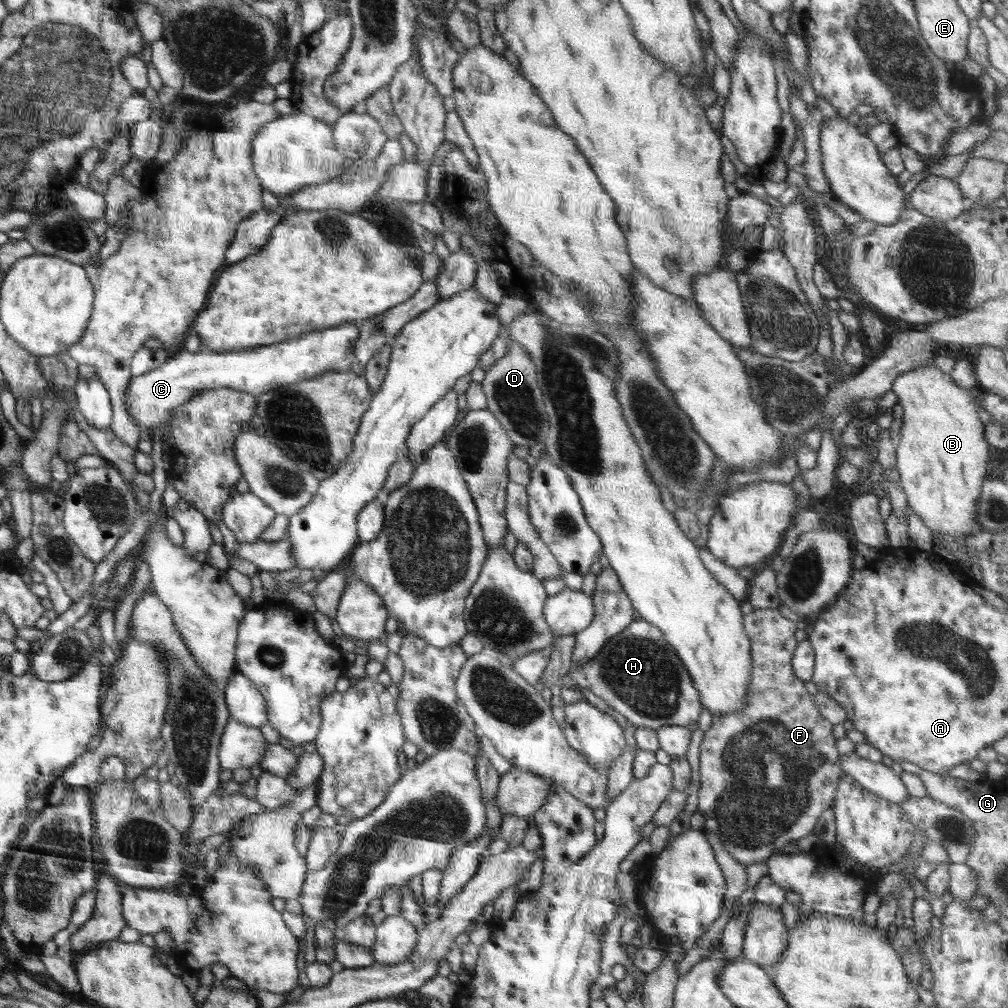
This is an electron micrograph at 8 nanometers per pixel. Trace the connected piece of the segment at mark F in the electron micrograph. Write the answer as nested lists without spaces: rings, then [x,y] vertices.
[[[754,609],[752,613],[743,616],[743,625],[746,631],[746,636],[751,642],[751,677],[749,687],[746,691],[745,702],[746,708],[740,714],[726,714],[719,716],[712,721],[708,730],[705,731],[700,744],[700,790],[698,791],[697,811],[702,814],[705,820],[704,831],[713,832],[716,838],[720,838],[722,846],[739,862],[748,866],[752,863],[766,861],[774,855],[774,852],[781,848],[793,845],[792,842],[799,838],[808,836],[817,825],[820,815],[831,808],[833,804],[834,793],[837,791],[838,781],[844,776],[843,768],[841,767],[839,752],[835,747],[837,741],[832,734],[831,722],[824,719],[818,713],[816,705],[814,705],[813,695],[806,691],[804,681],[796,678],[794,674],[791,660],[799,643],[794,637],[796,632],[796,623],[782,616],[779,609]]]

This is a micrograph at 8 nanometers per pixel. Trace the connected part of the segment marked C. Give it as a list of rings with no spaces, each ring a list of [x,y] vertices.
[[[346,323],[249,351],[183,350],[167,358],[158,368],[132,378],[126,391],[126,408],[136,424],[142,428],[145,434],[143,436],[150,436],[154,428],[170,418],[174,409],[200,391],[232,388],[258,398],[280,384],[302,382],[323,373],[350,371],[358,339],[358,323]]]

